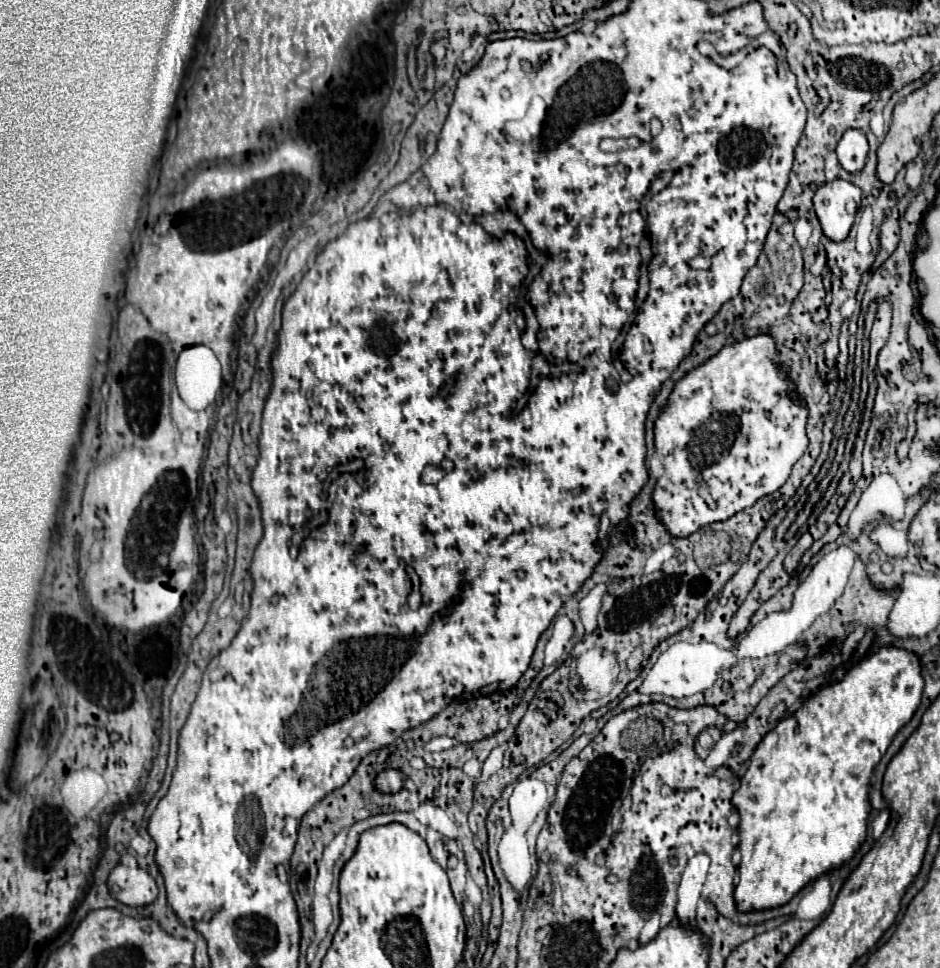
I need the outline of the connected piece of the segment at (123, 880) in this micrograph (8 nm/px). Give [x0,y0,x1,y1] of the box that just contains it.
[108,864,158,906]

